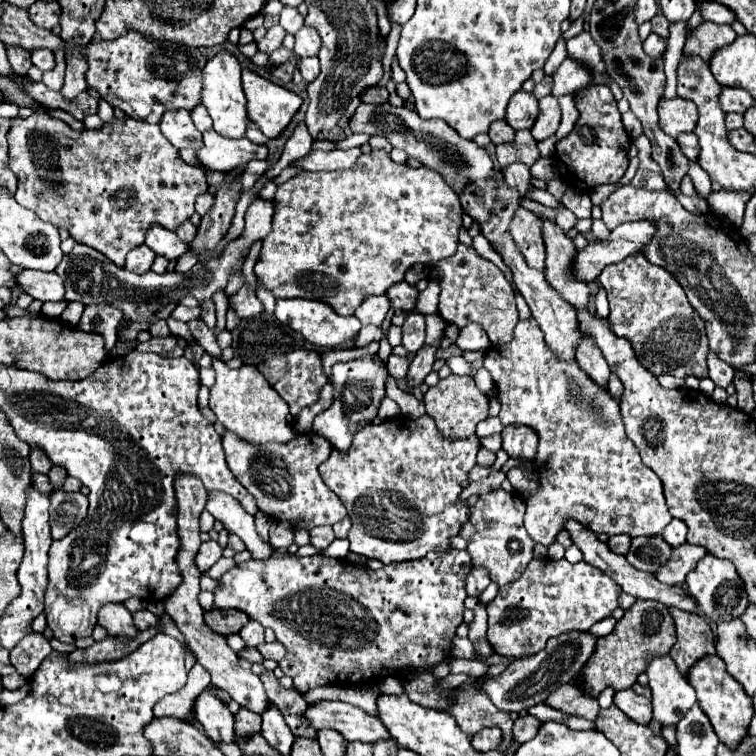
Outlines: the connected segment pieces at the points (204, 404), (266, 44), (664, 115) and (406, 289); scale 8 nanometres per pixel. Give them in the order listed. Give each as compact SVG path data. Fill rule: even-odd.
M202 387L200 393L198 393L198 407L206 417L210 417L210 421L214 421L214 413L208 409L208 395L210 395L208 387Z
M272 25L272 27L266 31L266 35L256 41L258 51L262 51L262 53L272 53L274 49L278 49L278 47L282 45L284 35L286 35L286 31L284 31L280 25Z
M680 97L662 99L658 103L658 115L660 115L662 131L670 137L678 137L678 133L692 131L698 121L698 113L696 113L694 103L680 99Z
M400 281L398 285L392 285L386 295L392 301L392 309L388 313L388 319L394 315L394 309L410 311L410 309L416 307L416 301L418 301L418 289L414 285L408 285L406 281Z

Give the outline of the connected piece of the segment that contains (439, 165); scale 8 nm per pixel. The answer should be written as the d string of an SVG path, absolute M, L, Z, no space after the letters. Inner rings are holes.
M390 103L384 105L358 105L354 117L350 119L352 133L368 133L368 135L382 135L386 137L396 149L406 151L410 157L416 157L428 169L434 169L444 177L444 181L456 191L462 193L466 187L466 177L490 177L492 175L492 159L488 157L486 149L478 147L474 141L466 141L450 129L444 121L430 119L424 121L418 117L414 109L408 107L392 107Z

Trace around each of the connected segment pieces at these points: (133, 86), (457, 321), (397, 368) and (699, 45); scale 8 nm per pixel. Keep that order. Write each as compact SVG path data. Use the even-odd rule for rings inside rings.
M128 31L114 41L98 41L86 49L86 81L112 107L122 109L128 117L160 123L166 111L194 111L202 103L202 69L208 57L198 47L176 41L148 41L138 31Z
M462 243L458 245L454 257L440 261L436 267L442 271L442 279L440 279L442 293L438 303L440 317L456 327L478 323L488 333L492 345L504 345L506 341L510 341L514 325L518 323L518 311L516 311L512 287L506 281L504 273L494 263L482 259L474 251L474 247L466 247Z
M390 355L388 357L388 363L386 363L386 367L388 367L388 373L398 381L398 379L404 379L406 377L406 373L408 373L408 359L406 357L398 357L398 355Z
M702 21L698 27L690 31L690 37L686 39L686 45L684 45L684 53L698 55L708 63L716 49L730 45L734 39L736 39L736 33L730 25L716 25L710 21Z

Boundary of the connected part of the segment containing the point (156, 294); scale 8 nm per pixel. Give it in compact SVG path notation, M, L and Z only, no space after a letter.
M256 199L248 207L248 211L244 215L244 219L246 219L244 233L226 247L226 251L222 253L222 257L212 259L206 265L204 263L198 263L186 275L180 275L180 273L162 273L162 275L156 275L154 271L148 271L148 273L138 275L138 273L132 273L132 271L114 267L114 263L110 259L106 259L102 253L98 253L92 247L74 245L74 249L56 267L56 273L64 281L66 301L68 303L70 301L78 301L78 303L84 303L84 305L90 305L90 303L114 305L116 309L120 309L132 321L152 319L152 327L150 327L152 337L168 337L166 321L154 321L154 313L162 305L170 303L172 299L182 299L186 295L192 295L198 301L204 301L204 299L212 299L212 295L218 289L224 289L226 283L228 283L228 277L230 277L232 269L234 267L240 267L244 263L244 251L248 251L256 239L264 239L270 233L272 211L274 211L274 201Z

